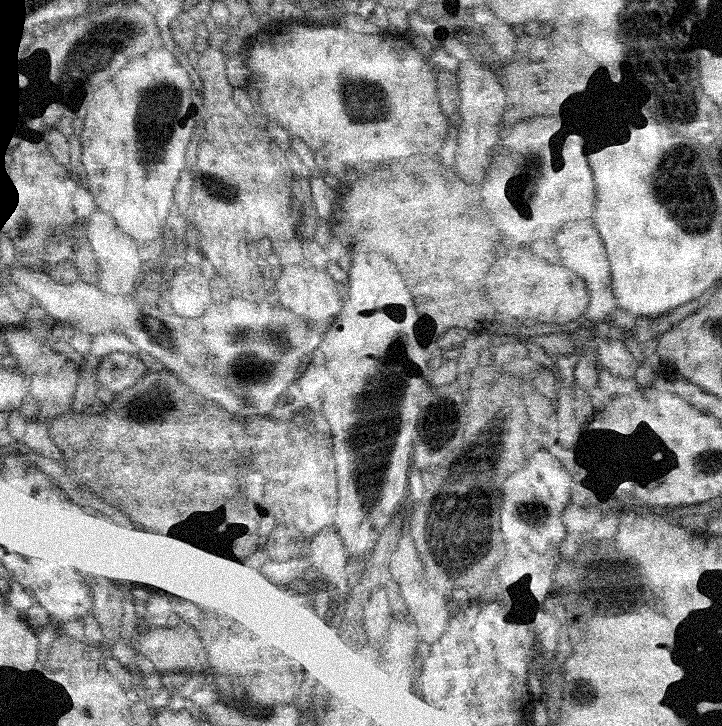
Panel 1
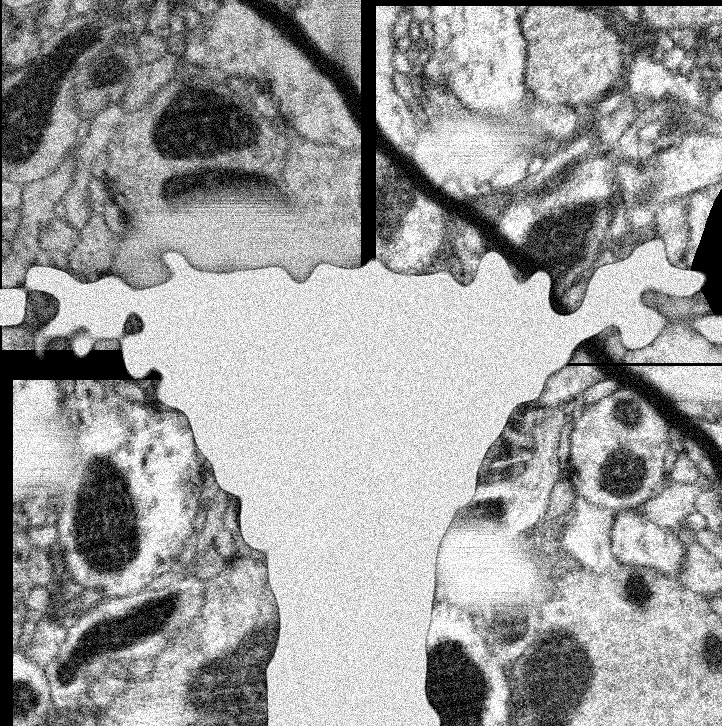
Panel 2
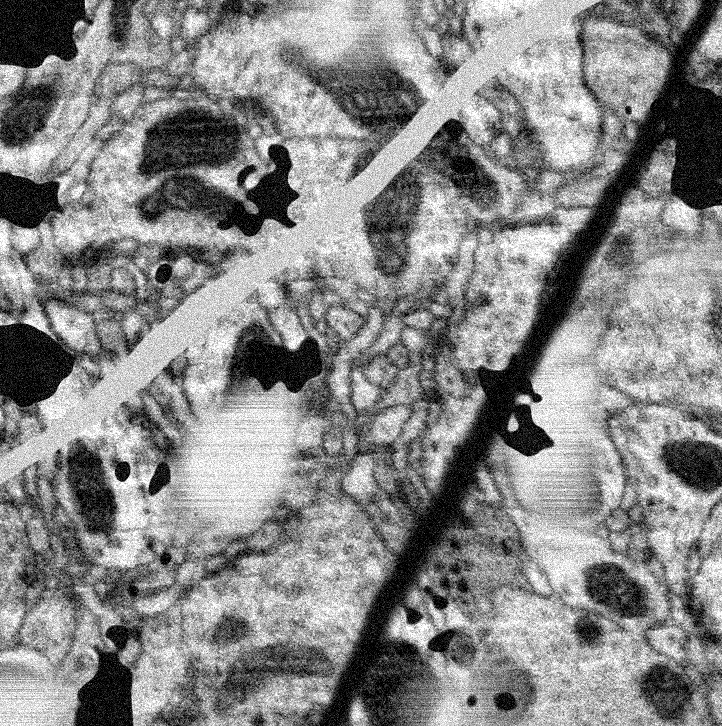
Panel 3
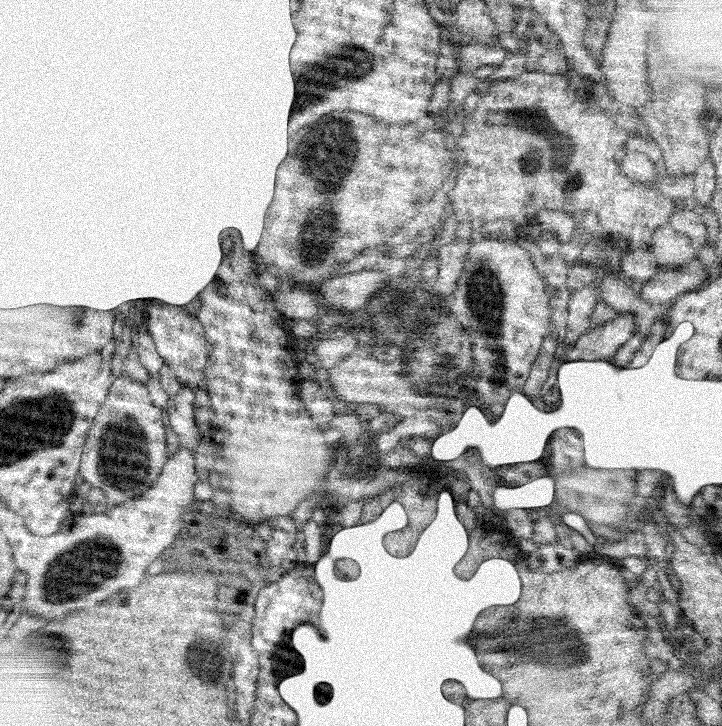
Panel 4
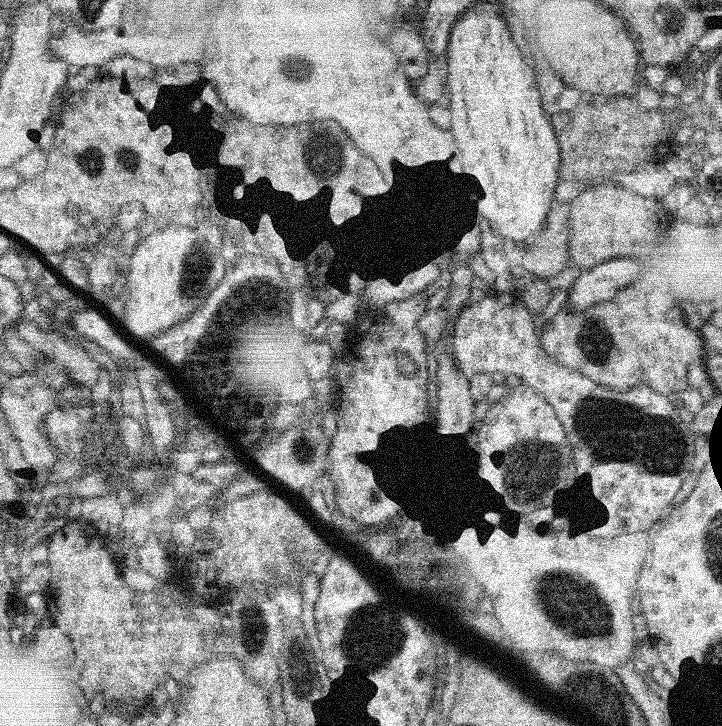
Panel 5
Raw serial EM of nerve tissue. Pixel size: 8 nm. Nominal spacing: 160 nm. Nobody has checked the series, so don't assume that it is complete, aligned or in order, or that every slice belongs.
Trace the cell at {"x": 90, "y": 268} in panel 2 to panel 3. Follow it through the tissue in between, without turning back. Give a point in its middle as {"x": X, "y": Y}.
{"x": 205, "y": 166}

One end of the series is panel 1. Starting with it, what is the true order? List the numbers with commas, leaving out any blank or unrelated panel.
1, 5, 4, 3, 2

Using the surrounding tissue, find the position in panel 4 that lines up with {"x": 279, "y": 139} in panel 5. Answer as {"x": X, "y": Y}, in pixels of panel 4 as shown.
{"x": 383, "y": 130}

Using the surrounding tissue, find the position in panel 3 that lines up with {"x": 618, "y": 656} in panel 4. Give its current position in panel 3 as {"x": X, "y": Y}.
{"x": 146, "y": 706}

